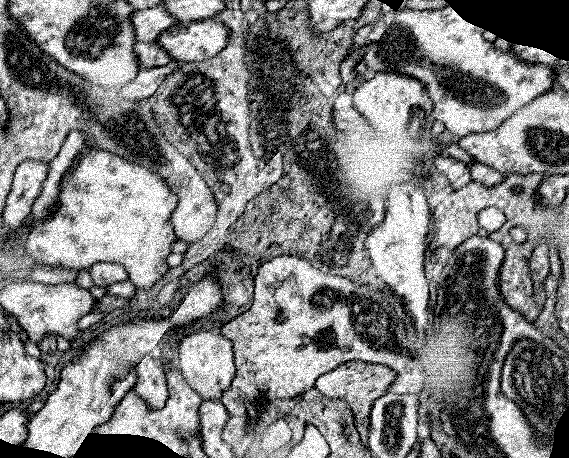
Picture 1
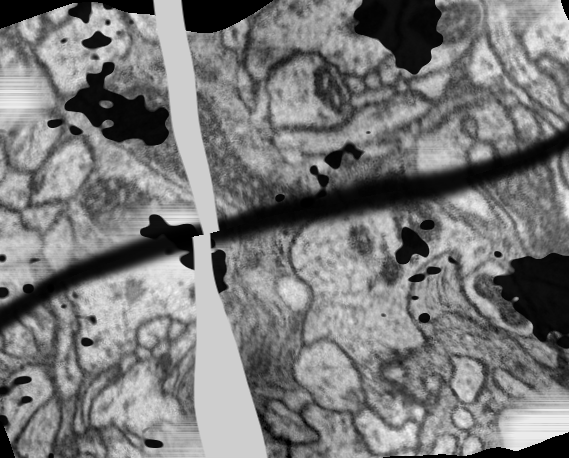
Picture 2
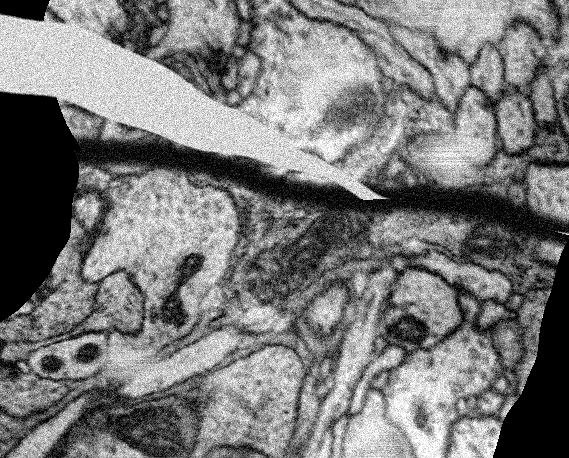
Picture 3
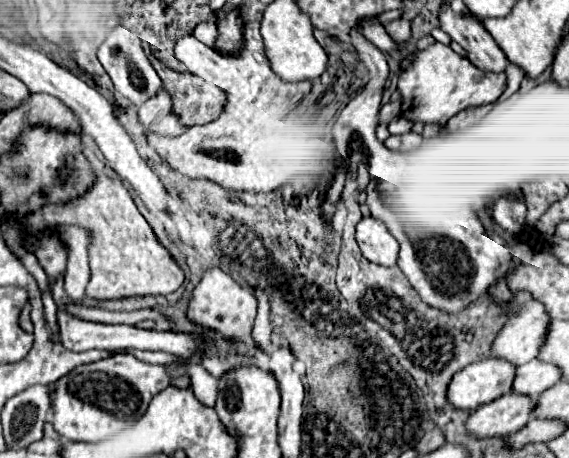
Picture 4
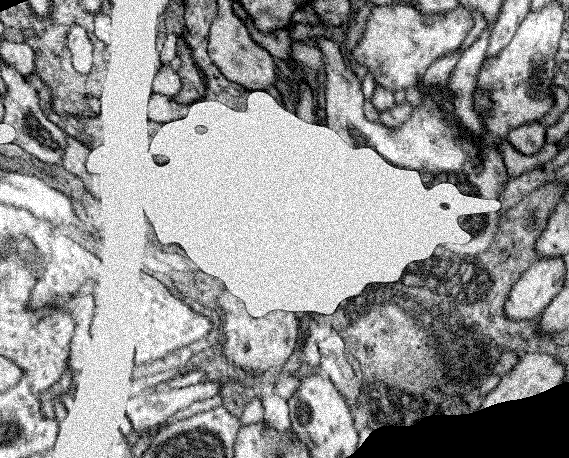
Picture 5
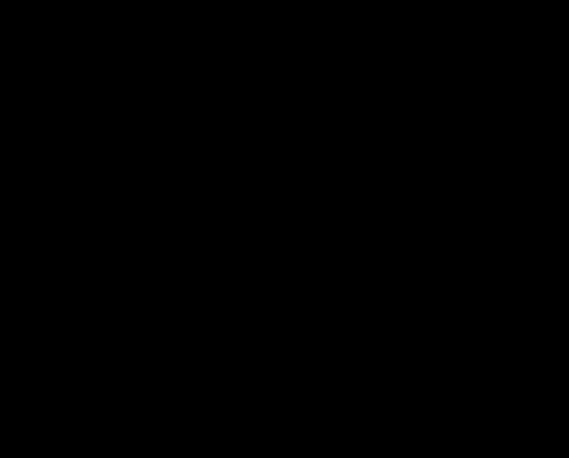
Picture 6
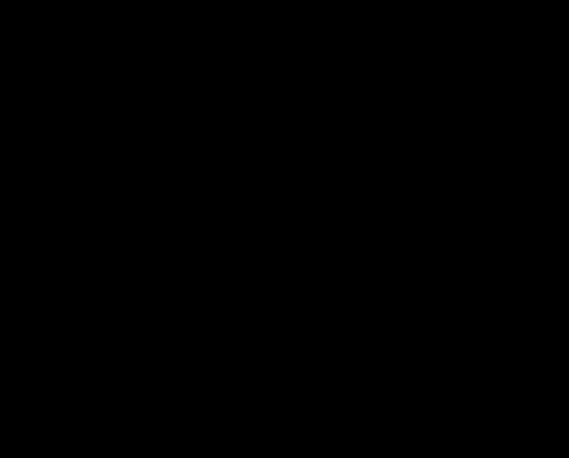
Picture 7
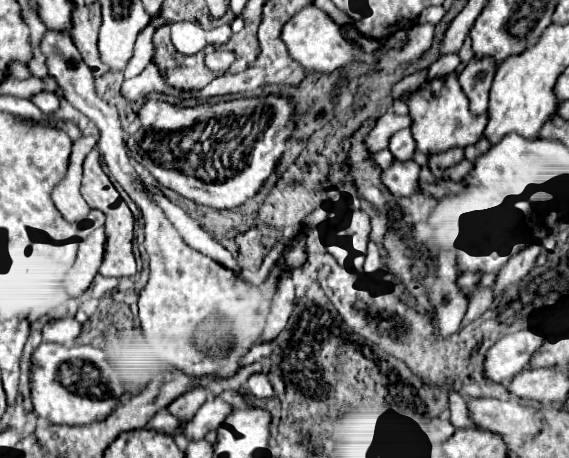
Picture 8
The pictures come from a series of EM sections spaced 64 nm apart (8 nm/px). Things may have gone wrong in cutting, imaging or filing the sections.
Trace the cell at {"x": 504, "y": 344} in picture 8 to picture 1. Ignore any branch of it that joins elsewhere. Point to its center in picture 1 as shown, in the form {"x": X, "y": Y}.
{"x": 202, "y": 40}

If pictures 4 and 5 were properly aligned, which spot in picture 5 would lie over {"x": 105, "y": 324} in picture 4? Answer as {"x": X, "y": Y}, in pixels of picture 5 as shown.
{"x": 164, "y": 390}

